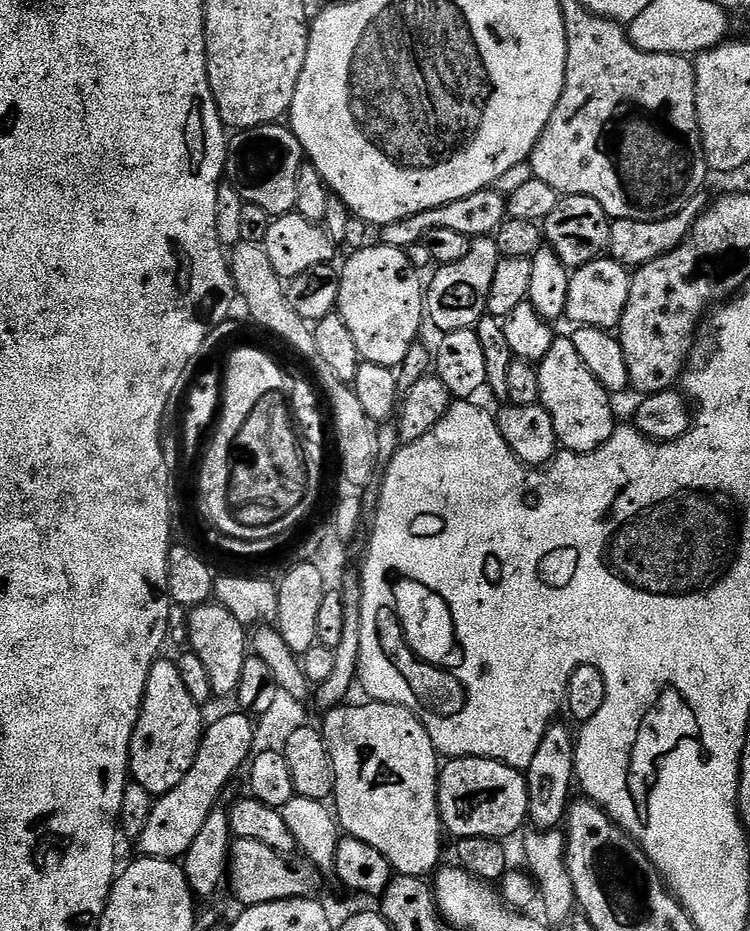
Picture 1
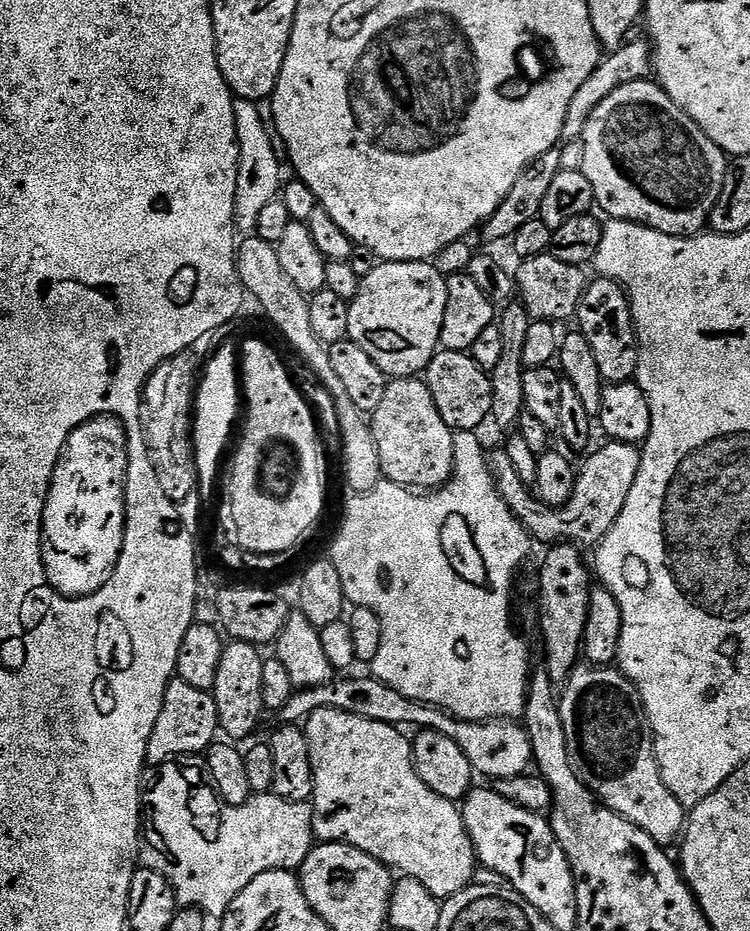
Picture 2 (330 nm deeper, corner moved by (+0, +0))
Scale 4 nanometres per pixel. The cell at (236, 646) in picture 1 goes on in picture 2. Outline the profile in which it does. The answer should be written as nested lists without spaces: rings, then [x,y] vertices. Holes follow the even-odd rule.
[[[241,640],[225,643],[222,662],[218,662],[218,678],[212,687],[212,697],[216,699],[219,731],[224,732],[229,741],[241,742],[260,724],[260,715],[266,709],[262,702],[262,666],[265,657],[260,656],[261,649],[255,644]]]

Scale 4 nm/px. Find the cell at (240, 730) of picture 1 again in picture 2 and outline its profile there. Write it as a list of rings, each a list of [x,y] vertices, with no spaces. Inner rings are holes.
[[[368,674],[358,677],[357,680],[352,678],[342,678],[340,680],[339,678],[333,678],[322,686],[299,689],[290,698],[290,701],[286,702],[286,706],[278,713],[278,716],[283,723],[298,724],[305,721],[307,716],[313,713],[314,710],[324,708],[342,709],[347,713],[354,714],[358,718],[370,718],[374,722],[386,722],[387,724],[395,724],[397,726],[413,724],[413,729],[416,730],[446,734],[446,738],[450,738],[450,742],[458,742],[458,750],[462,750],[462,754],[466,754],[466,762],[470,762],[473,773],[477,777],[489,776],[489,781],[492,782],[514,778],[515,776],[523,776],[531,769],[528,767],[533,767],[534,764],[530,738],[528,737],[528,732],[524,729],[523,723],[516,720],[459,720],[457,716],[444,711],[442,708],[435,708],[433,704],[423,704],[417,700],[406,698],[406,694],[398,694],[398,690],[386,686],[383,682]]]

